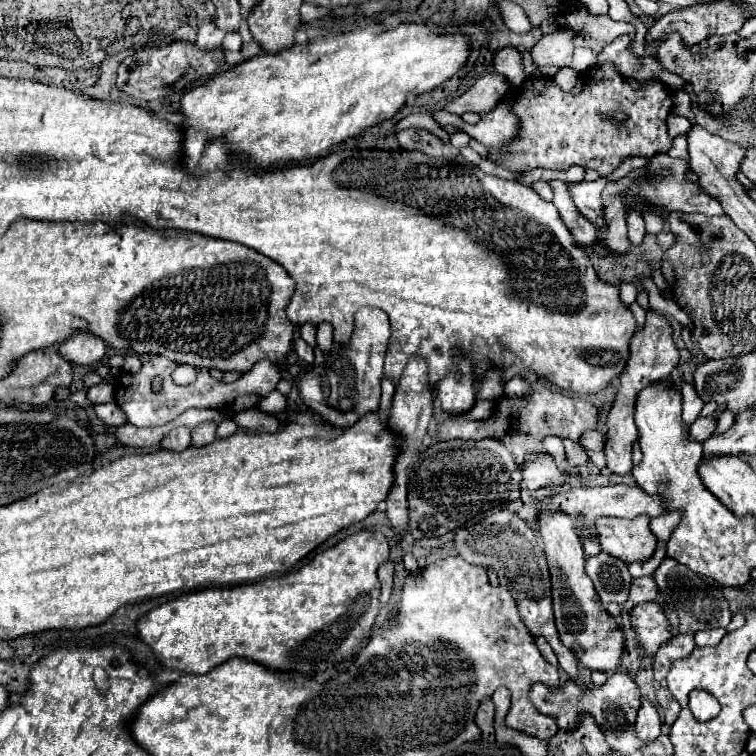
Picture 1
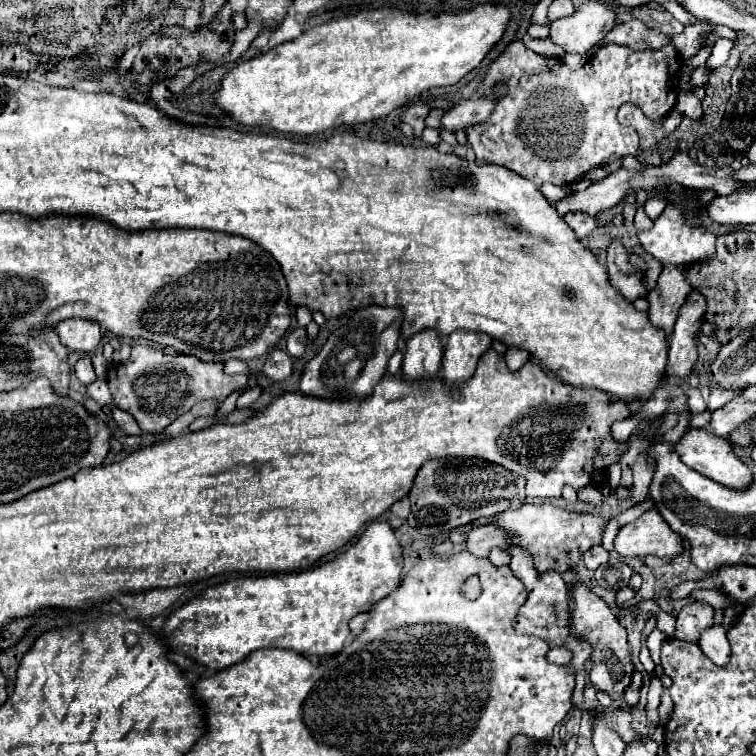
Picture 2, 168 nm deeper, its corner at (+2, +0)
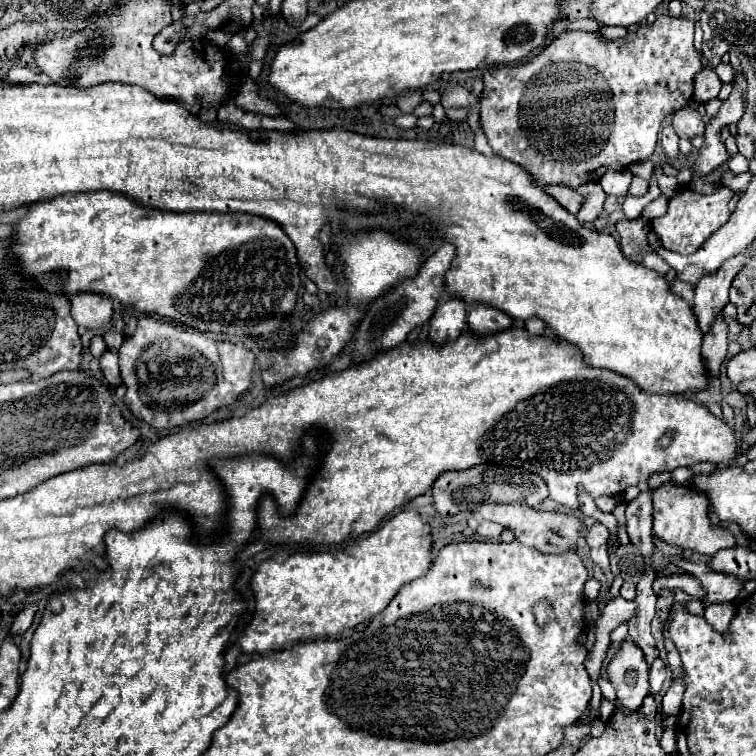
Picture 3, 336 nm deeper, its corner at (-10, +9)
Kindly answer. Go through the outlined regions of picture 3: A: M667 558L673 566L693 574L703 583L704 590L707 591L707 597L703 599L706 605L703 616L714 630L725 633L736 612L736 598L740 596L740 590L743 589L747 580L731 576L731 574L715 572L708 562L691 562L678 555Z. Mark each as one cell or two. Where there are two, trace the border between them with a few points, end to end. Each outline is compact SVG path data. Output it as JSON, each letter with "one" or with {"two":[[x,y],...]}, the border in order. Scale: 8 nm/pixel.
{"A":{"two":[[734,603],[729,600],[712,602],[706,605]]}}

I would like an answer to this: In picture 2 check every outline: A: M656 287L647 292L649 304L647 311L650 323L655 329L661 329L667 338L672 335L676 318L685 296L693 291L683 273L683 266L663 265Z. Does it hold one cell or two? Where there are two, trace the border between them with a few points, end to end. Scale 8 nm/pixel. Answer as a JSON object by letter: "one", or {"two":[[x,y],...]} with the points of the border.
{"A":"one"}

